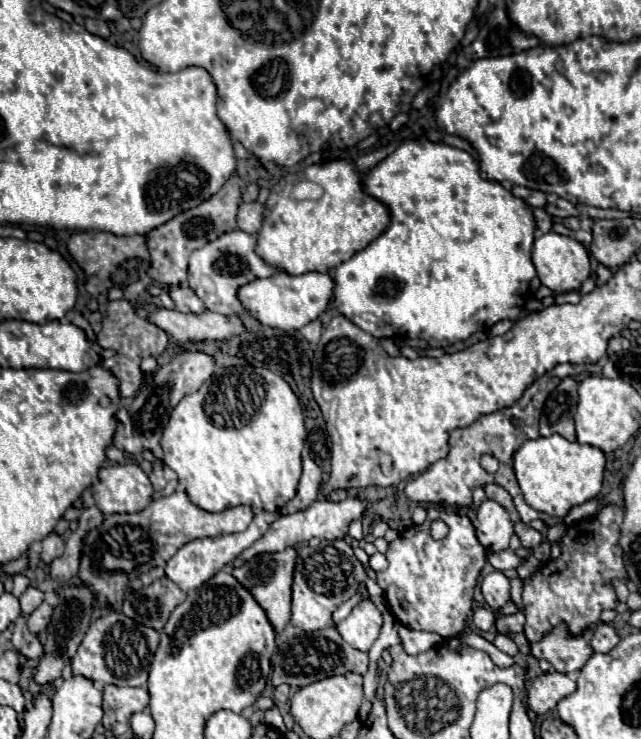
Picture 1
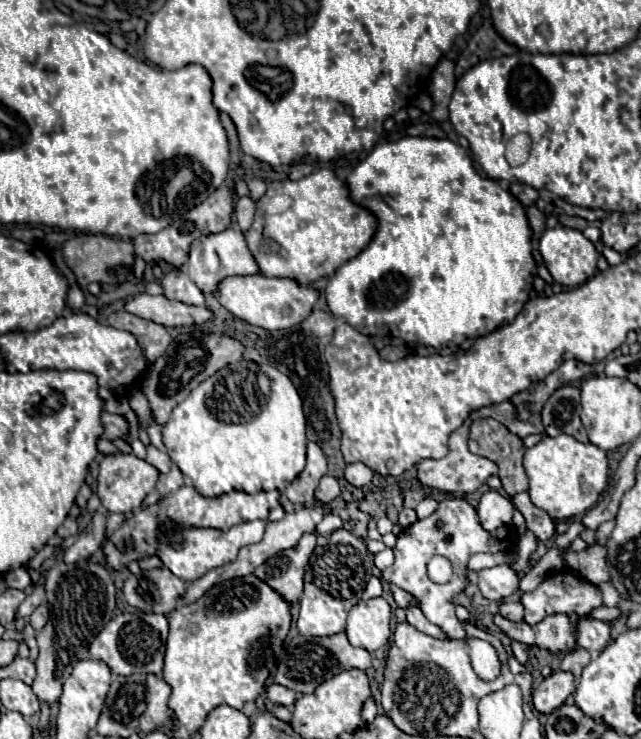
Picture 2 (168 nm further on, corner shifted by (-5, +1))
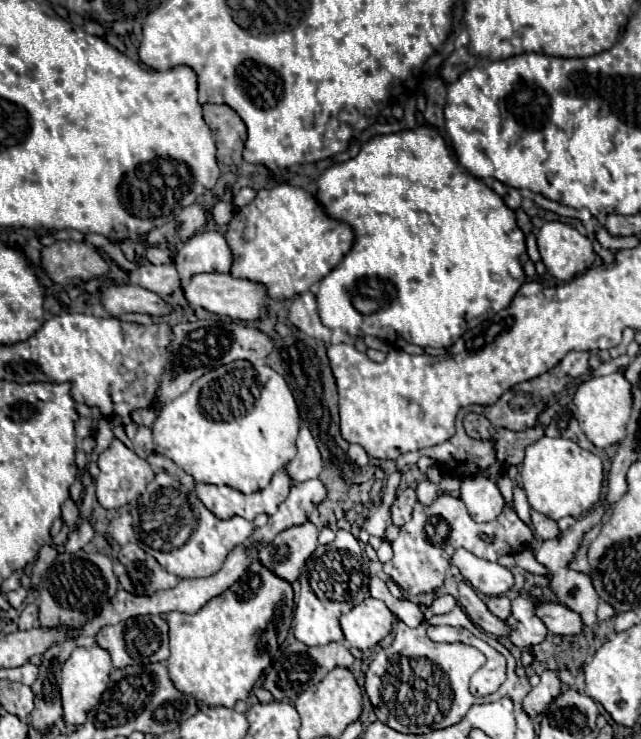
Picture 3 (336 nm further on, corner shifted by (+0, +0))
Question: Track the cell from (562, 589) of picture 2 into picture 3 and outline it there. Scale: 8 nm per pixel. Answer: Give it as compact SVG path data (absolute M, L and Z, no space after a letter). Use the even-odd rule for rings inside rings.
M533 585L527 593L521 593L511 601L511 617L507 625L511 627L509 639L519 649L531 649L543 641L543 623L535 615L537 603L543 599L543 587Z

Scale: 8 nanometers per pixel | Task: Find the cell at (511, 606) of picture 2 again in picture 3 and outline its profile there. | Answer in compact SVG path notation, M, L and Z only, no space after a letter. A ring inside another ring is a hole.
M489 597L487 599L487 607L499 619L507 619L511 615L511 601L507 597Z

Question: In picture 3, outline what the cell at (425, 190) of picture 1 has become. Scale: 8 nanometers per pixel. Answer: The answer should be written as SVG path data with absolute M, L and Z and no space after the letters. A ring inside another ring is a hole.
M423 125L423 127L417 127L417 129L413 129L413 131L401 131L401 133L393 133L393 135L379 135L379 137L375 137L375 139L371 139L369 143L365 143L363 145L363 149L359 151L359 155L357 157L353 157L353 159L349 159L349 161L345 161L345 163L339 163L339 165L333 165L331 169L327 169L319 179L317 179L317 199L319 199L319 203L325 207L325 211L331 215L331 217L335 217L335 219L341 219L341 221L345 221L345 223L349 223L351 227L353 227L353 231L355 231L355 237L357 237L357 241L355 241L355 245L351 247L351 251L345 255L345 259L325 277L325 279L321 279L321 283L319 283L319 291L317 291L317 307L319 307L319 315L321 315L321 321L323 321L323 325L325 327L329 327L329 329L341 329L343 333L347 333L347 335L351 335L351 337L365 337L365 336L374 336L383 340L387 340L387 342L395 343L396 339L405 339L407 343L413 343L413 345L419 345L419 347L449 347L451 343L455 343L467 329L471 329L471 327L475 327L479 321L485 321L487 317L491 317L491 315L495 315L497 311L501 311L501 309L507 309L509 305L511 305L511 301L513 301L513 297L515 297L515 293L519 291L519 287L521 287L521 279L517 277L517 275L523 275L523 253L527 253L527 249L525 249L525 235L521 233L521 229L517 227L517 221L515 221L515 213L511 211L511 209L507 209L505 207L505 203L503 203L503 199L497 195L497 193L493 193L487 185L483 185L477 177L473 177L473 175L469 175L467 171L463 171L457 163L455 163L455 159L453 159L453 155L451 155L451 151L449 151L449 147L447 147L447 143L445 143L445 139L433 129L433 127L427 127L427 125ZM355 295L359 295L359 297L365 297L365 299L371 299L371 301L375 301L379 307L377 307L377 311L373 311L373 313L369 313L369 315L355 315L355 311L357 309L353 305L353 297Z

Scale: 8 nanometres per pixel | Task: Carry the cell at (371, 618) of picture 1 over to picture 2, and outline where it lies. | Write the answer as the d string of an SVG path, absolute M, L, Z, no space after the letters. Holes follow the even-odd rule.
M370 598L358 602L348 612L346 636L352 646L374 652L390 638L390 604L384 598Z

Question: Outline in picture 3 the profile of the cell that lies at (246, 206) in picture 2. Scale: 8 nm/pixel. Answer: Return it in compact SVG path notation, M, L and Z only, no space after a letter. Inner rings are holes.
M227 201L215 203L215 207L211 209L211 217L217 225L227 225L233 219L233 205Z

